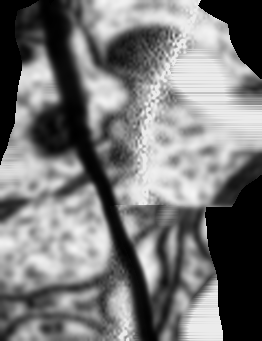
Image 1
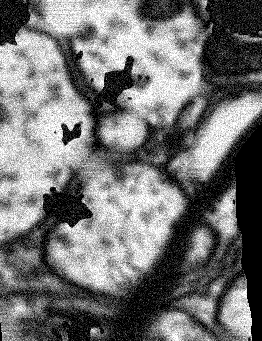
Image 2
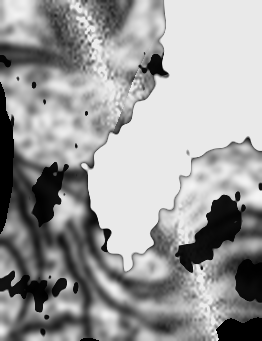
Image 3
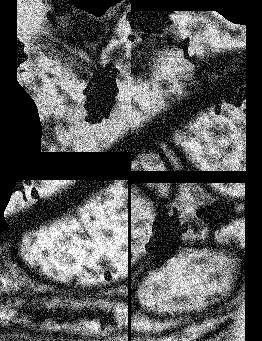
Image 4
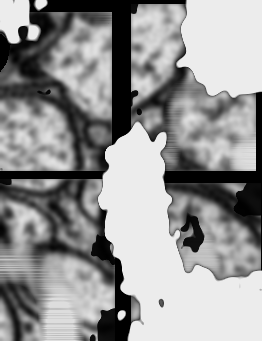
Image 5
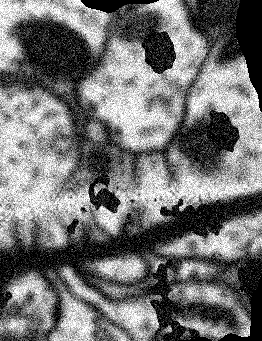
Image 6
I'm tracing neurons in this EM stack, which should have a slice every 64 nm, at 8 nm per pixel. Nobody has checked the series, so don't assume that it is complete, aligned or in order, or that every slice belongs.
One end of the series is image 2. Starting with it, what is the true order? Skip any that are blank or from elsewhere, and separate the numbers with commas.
2, 4, 5, 3, 6, 1

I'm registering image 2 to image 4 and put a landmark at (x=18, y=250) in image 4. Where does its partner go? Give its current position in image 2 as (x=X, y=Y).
(x=40, y=258)

